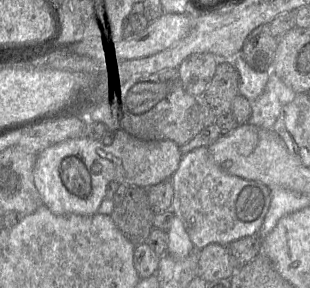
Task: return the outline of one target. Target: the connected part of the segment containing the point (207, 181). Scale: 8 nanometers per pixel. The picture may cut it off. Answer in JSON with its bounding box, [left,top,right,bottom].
[170,147,271,250]

